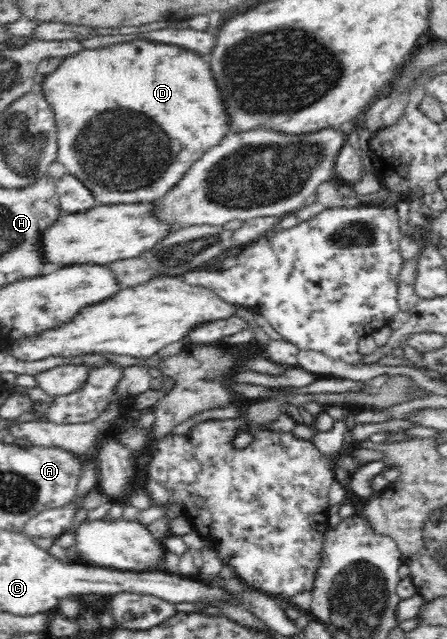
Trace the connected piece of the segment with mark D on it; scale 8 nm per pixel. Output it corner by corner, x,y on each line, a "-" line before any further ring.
131,41
131,43
121,43
105,49
87,49
77,55
66,57
58,69
47,77
39,79
39,87
43,95
47,98
47,103
55,112
58,132
56,133
56,143
59,144
59,155
56,161
63,163
67,169
67,174
74,175
80,179
87,189
92,191
98,204
115,203
145,203
159,201
176,183
183,177
184,173
199,159
203,158
203,153
207,149
217,147
221,139
229,133
229,115
223,107
221,91
211,75
211,65
197,53
175,47
175,45
161,45
161,43
151,43
151,41

